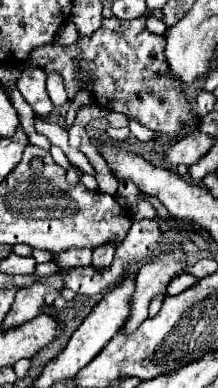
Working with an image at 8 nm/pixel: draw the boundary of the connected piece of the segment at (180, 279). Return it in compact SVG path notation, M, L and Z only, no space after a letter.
M182 273L182 275L174 277L174 281L170 281L170 285L166 287L166 293L164 293L164 295L176 295L176 293L182 293L186 287L190 287L190 285L194 285L194 283L198 283L196 277L188 275L188 273Z

